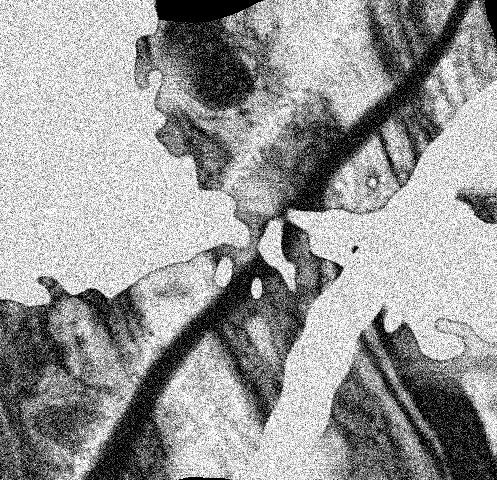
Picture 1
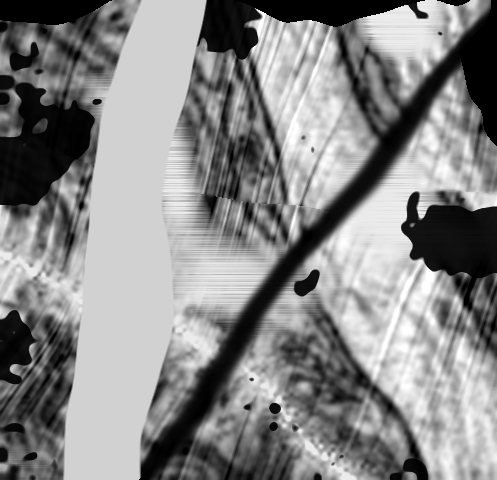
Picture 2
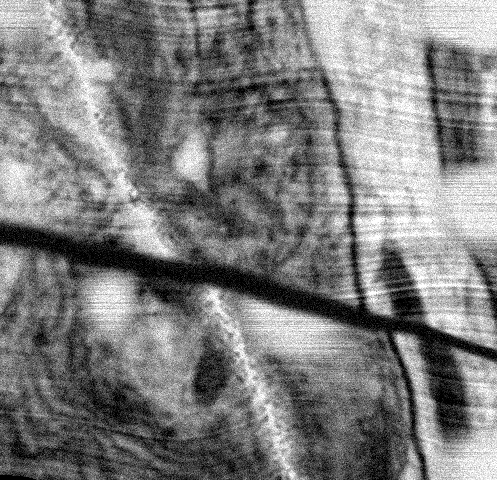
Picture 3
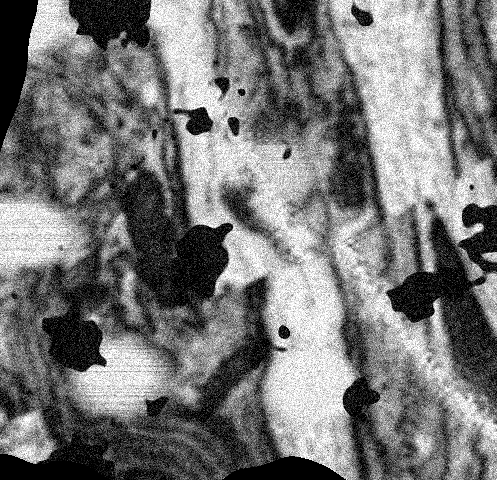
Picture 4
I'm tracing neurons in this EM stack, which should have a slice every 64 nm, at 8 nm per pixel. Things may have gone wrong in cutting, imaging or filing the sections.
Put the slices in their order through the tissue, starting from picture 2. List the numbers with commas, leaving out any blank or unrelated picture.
2, 3, 4, 1

